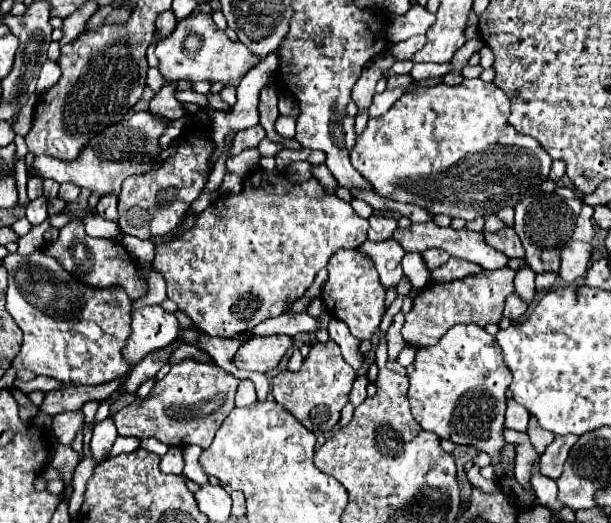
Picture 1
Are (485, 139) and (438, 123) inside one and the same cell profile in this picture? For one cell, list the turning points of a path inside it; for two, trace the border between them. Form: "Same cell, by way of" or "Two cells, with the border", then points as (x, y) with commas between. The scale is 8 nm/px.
Same cell, by way of (456, 132)

